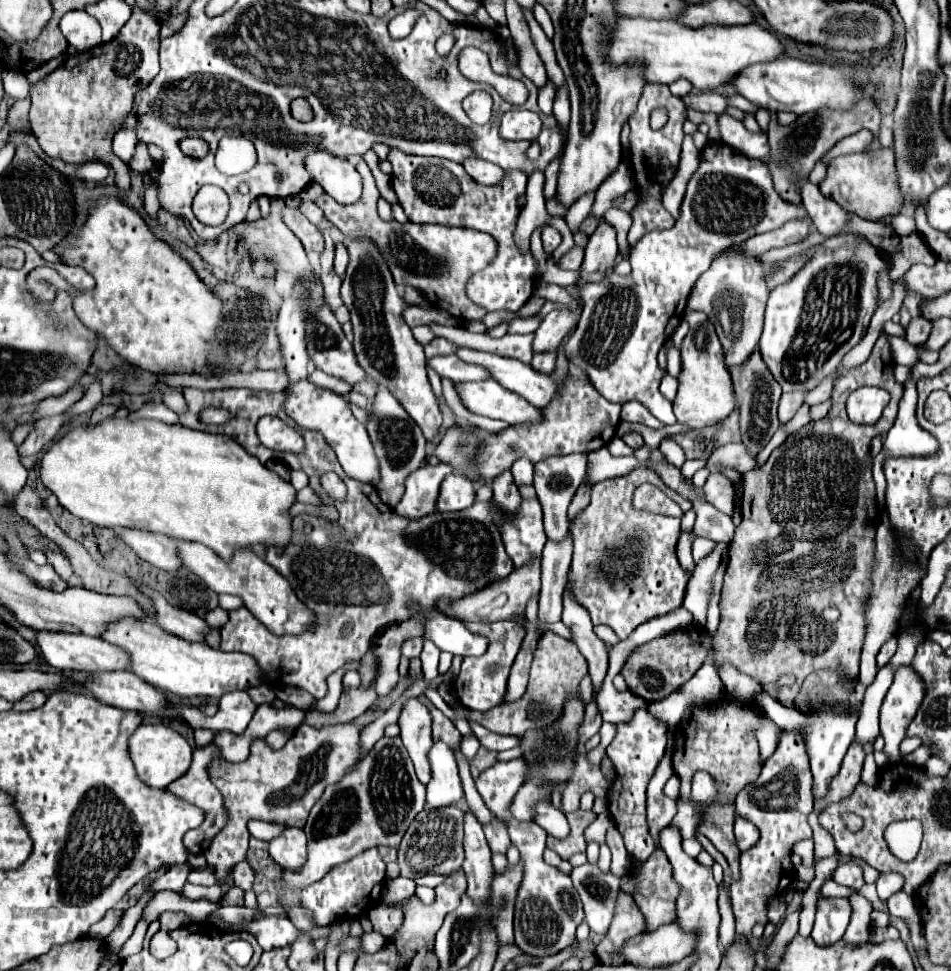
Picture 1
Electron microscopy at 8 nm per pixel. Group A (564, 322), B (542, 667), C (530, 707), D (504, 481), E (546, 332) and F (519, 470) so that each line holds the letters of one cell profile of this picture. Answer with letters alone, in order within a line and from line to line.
A E
B C
D
F

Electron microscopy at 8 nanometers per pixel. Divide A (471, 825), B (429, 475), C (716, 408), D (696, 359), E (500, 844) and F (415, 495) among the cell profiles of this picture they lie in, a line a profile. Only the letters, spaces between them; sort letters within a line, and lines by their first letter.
A
B F
C D
E

